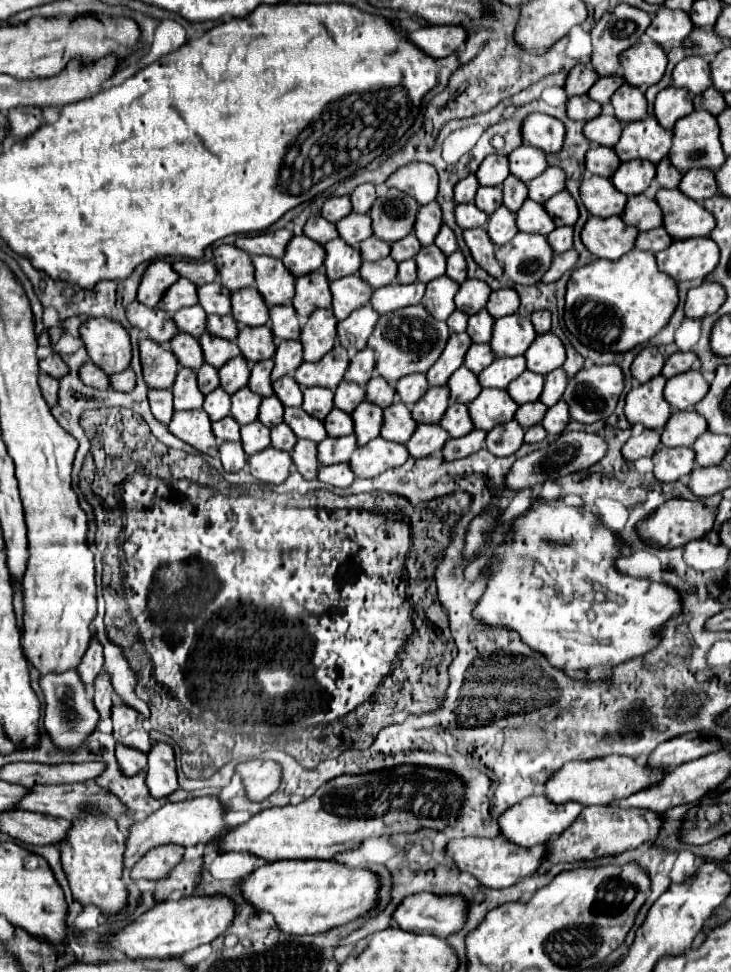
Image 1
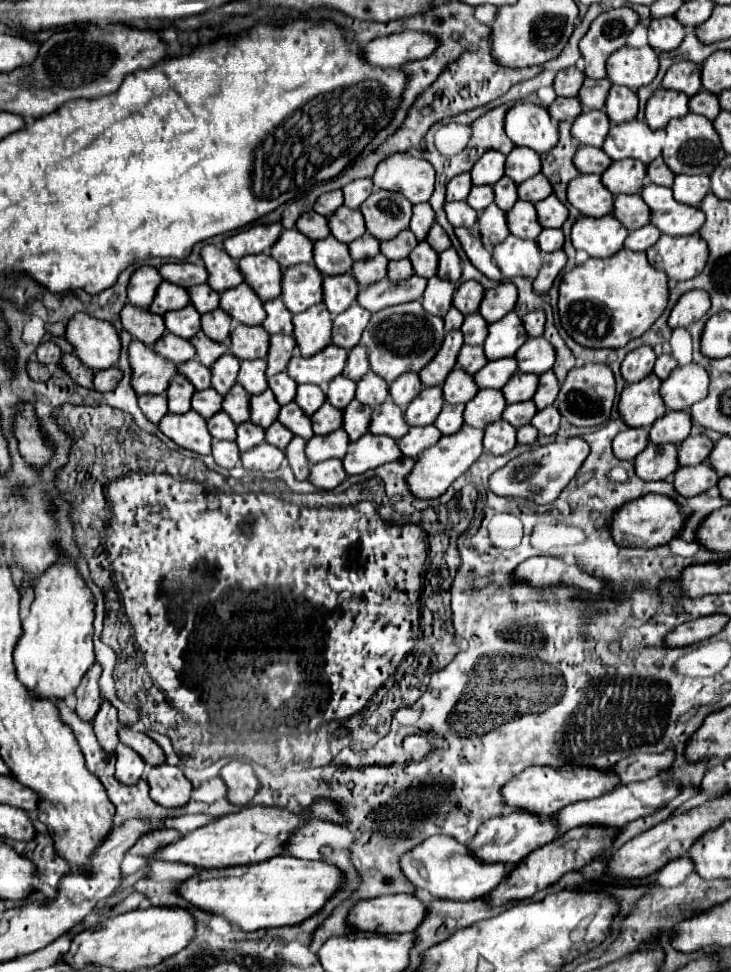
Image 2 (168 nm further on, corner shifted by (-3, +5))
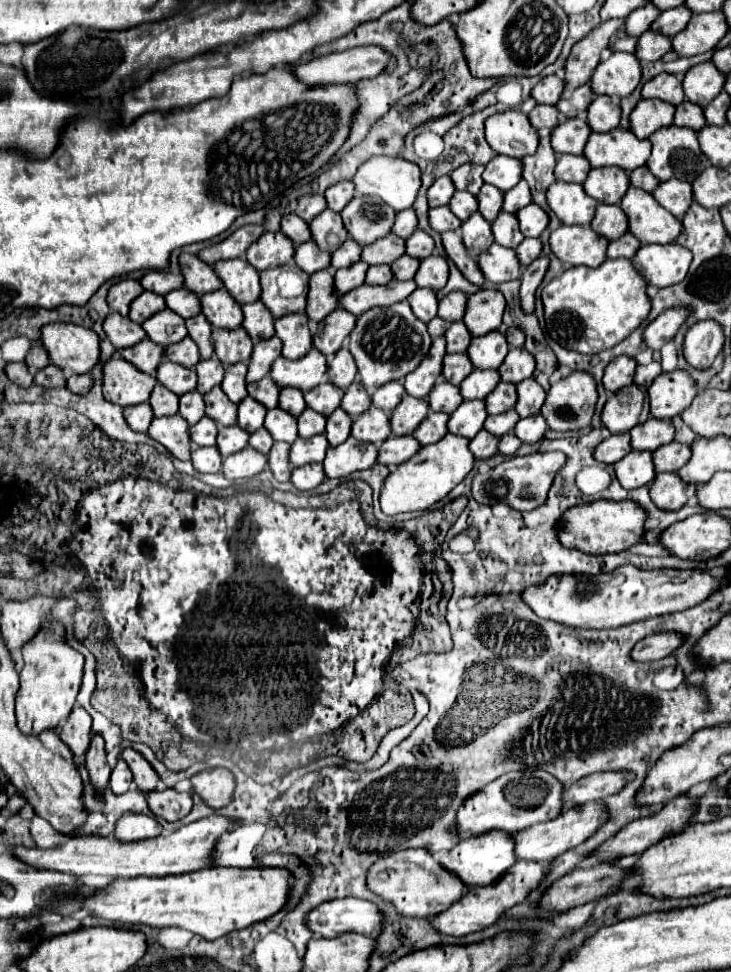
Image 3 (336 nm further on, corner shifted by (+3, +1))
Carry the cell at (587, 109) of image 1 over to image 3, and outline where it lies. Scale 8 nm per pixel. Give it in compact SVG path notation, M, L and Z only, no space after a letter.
M536 106L528 114L528 118L530 118L530 124L538 130L542 130L542 128L552 130L560 122L560 110L556 106Z

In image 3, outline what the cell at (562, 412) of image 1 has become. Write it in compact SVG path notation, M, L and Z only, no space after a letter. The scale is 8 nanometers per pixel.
M538 414L538 416L522 418L518 422L518 426L514 426L514 434L526 444L534 444L534 442L540 442L544 438L546 428L548 428L546 420L542 418L542 414Z

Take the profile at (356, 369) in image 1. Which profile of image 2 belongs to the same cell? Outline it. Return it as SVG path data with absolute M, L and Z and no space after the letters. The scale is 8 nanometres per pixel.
M354 346L350 352L348 352L348 360L346 360L346 366L344 366L344 376L358 382L366 372L368 372L368 356L366 356L366 350L364 346Z

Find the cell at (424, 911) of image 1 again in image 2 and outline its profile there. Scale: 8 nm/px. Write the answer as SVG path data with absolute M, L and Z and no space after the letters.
M412 894L376 896L354 904L346 916L346 924L362 932L402 934L414 932L424 914L424 904Z

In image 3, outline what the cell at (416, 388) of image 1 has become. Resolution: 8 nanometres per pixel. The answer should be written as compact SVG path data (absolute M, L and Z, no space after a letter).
M388 382L386 386L380 386L374 394L372 394L372 404L380 410L386 410L388 414L402 402L406 390L402 386L402 382Z

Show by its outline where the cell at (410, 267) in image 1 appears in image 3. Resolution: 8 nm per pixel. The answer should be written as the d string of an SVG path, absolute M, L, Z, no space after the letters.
M388 264L370 266L370 270L366 274L366 282L368 284L386 284L386 282L392 282L392 280L394 280L394 274L392 274Z

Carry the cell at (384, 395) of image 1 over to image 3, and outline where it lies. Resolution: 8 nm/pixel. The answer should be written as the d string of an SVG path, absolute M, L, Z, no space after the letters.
M356 380L356 382L352 382L352 384L346 388L340 406L342 406L352 418L358 418L360 414L364 414L364 412L372 406L372 398L370 398L368 390L362 386L362 382Z

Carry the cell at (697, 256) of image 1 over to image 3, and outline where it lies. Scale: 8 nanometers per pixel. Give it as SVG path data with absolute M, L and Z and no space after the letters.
M678 242L672 244L642 244L636 256L632 258L634 268L658 288L666 288L678 284L686 278L688 268L692 262L690 250L680 246Z

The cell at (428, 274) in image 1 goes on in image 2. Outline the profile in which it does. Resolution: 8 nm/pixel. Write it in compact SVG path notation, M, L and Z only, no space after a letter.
M418 242L418 246L412 250L412 254L408 258L410 258L412 266L414 266L416 276L422 276L422 278L436 276L438 254L426 242Z

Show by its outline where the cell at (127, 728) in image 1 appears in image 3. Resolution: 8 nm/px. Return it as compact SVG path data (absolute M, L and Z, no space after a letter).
M124 748L122 750L122 758L126 760L126 764L130 766L132 774L134 774L134 782L136 786L148 794L150 790L158 788L158 780L160 776L156 774L156 770L146 762L146 758L142 758L140 752L136 752L134 748Z

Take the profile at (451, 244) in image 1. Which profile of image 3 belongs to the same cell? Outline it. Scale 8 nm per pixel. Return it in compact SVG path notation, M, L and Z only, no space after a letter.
M416 230L408 240L406 240L406 254L414 256L414 258L428 258L434 250L434 240L430 238L430 234L426 234L424 230Z

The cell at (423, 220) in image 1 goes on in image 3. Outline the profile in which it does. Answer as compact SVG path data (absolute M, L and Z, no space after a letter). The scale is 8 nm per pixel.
M414 208L410 210L402 210L396 214L396 222L394 222L394 234L402 236L402 238L410 238L410 234L416 230L418 226L418 216L414 212Z

